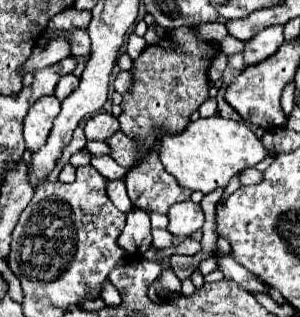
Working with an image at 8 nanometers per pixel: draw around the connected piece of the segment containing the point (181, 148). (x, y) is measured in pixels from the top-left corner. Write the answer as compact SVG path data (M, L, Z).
M221 116L199 118L191 122L181 134L165 136L159 142L163 168L179 182L179 186L189 190L199 190L201 194L209 194L217 188L225 188L229 180L245 168L253 168L259 164L267 150L261 140L249 130L249 126L233 120L225 120Z

